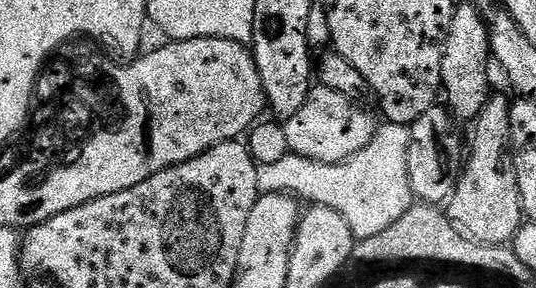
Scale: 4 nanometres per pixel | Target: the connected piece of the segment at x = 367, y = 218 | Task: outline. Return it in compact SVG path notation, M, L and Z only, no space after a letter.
M386 122L378 126L369 145L342 163L321 163L288 153L276 164L258 166L258 187L262 194L290 194L336 210L348 222L357 241L375 237L414 206L408 167L410 140L410 128Z

